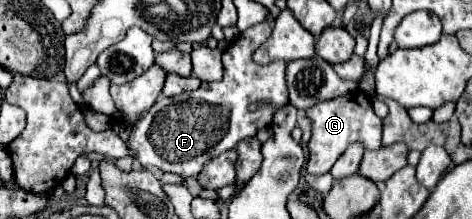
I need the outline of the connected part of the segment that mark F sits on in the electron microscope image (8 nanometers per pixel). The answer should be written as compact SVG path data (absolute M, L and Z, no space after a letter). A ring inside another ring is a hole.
M261 22L245 32L239 34L239 38L223 52L223 78L219 82L201 82L201 86L195 92L179 94L179 96L159 96L157 102L133 124L131 136L127 144L135 150L137 160L143 166L157 166L163 172L173 172L183 178L197 176L201 168L217 158L219 154L235 148L241 140L253 138L259 130L269 128L273 124L275 110L281 106L289 104L289 92L287 92L287 82L285 82L285 68L287 62L277 60L267 66L259 66L251 62L251 46L261 46L267 38L271 36L271 24ZM251 104L259 104L257 110L251 110Z

